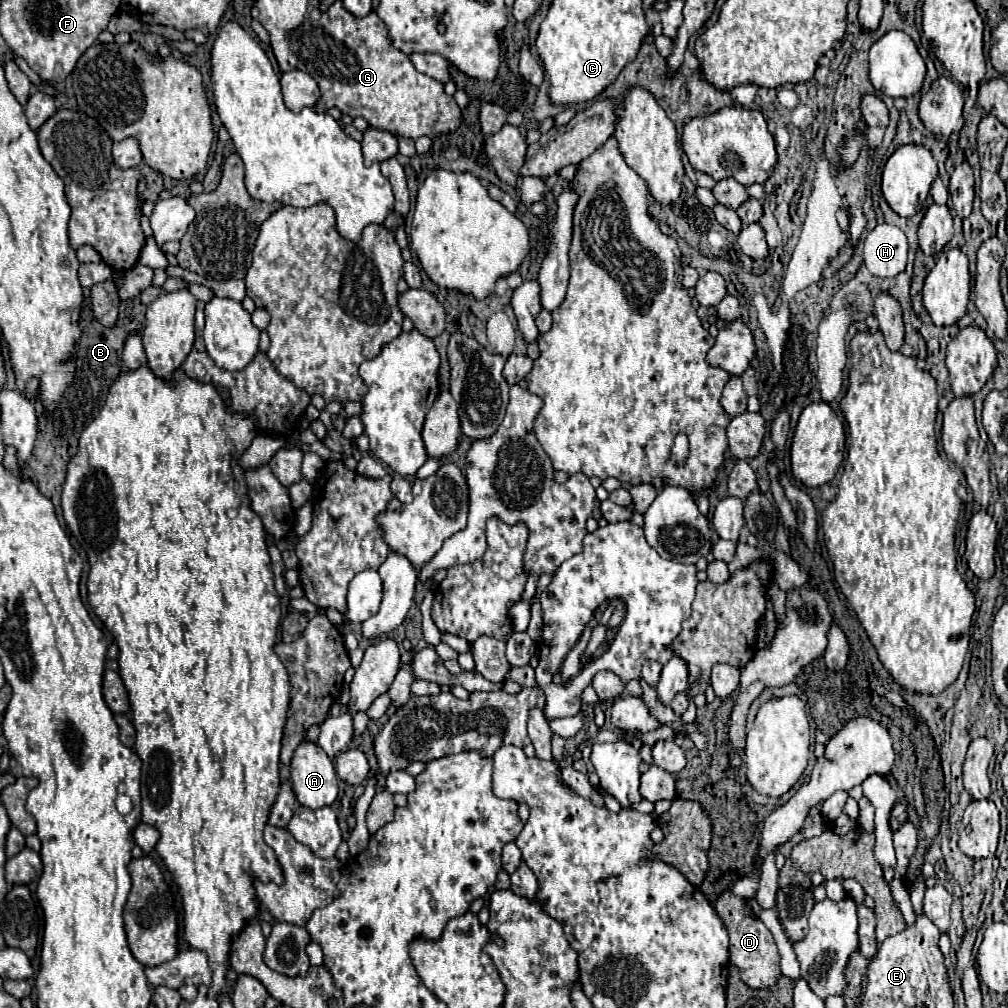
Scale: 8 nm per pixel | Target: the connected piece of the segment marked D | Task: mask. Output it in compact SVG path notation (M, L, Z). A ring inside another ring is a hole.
M727 890L717 898L715 912L721 918L721 922L725 924L727 932L729 932L729 960L731 960L731 964L735 964L741 970L741 980L749 988L757 988L757 990L773 986L775 978L781 974L777 946L775 946L775 940L773 940L771 932L753 914L747 900L739 898L731 890Z

